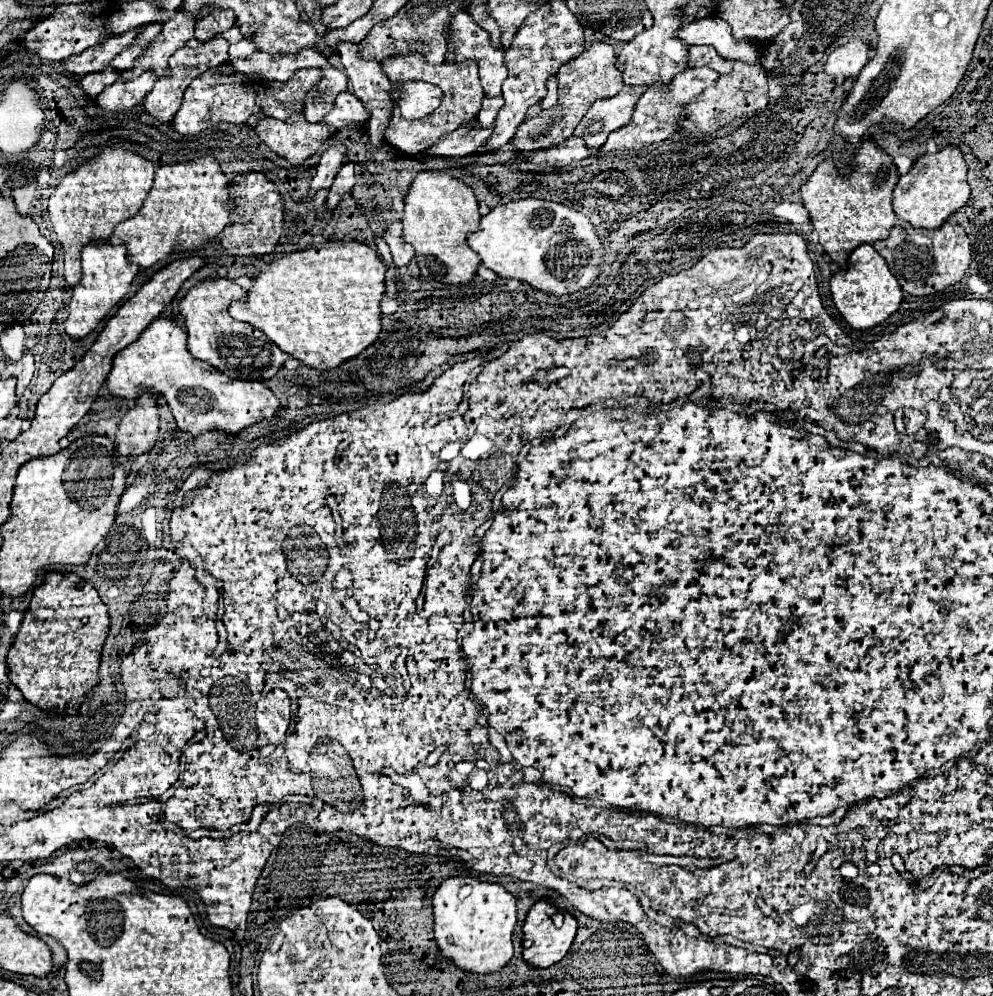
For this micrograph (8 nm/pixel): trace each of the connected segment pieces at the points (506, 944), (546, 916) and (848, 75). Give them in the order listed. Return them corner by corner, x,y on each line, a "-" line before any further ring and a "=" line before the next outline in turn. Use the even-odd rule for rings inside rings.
451,877
445,879
435,895
433,895
433,933
435,933
435,943
441,951
441,957
451,961
455,967
459,967
465,973
497,973
501,971
513,957
513,929
517,923
517,907
515,907
515,897
505,891
505,887
497,883
481,883
471,877
-
463,885
471,885
473,891
467,899
457,899
457,893
=
541,899
531,907
531,911
525,917
525,925
523,925
523,959
531,967
547,969
547,967
559,963
567,955
567,951
569,951
569,947
571,947
571,943
575,939
575,933
577,933
575,917
569,915
569,913
563,913
563,921
555,923
553,919
555,919
557,913
559,911
547,899
=
851,39
847,45
835,49
827,63
825,63
825,73
831,75
833,79
855,79
859,71
867,65
869,61
869,45
865,45
859,39

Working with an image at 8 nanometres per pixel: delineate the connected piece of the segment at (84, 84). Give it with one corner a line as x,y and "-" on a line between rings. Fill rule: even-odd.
107,67
103,73
89,73
79,81
79,87
83,89
83,93
91,99
97,97
107,85
111,85
113,81
117,81
117,71

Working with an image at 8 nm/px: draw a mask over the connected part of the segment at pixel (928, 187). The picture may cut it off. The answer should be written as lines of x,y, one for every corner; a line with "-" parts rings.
949,145
937,153
927,153
915,161
907,175
901,175
893,191
893,209
901,221
921,229
939,229
949,215
959,211
969,199
967,165
963,153

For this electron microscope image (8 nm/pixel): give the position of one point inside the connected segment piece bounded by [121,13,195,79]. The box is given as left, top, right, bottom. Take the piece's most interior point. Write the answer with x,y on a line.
178,30

